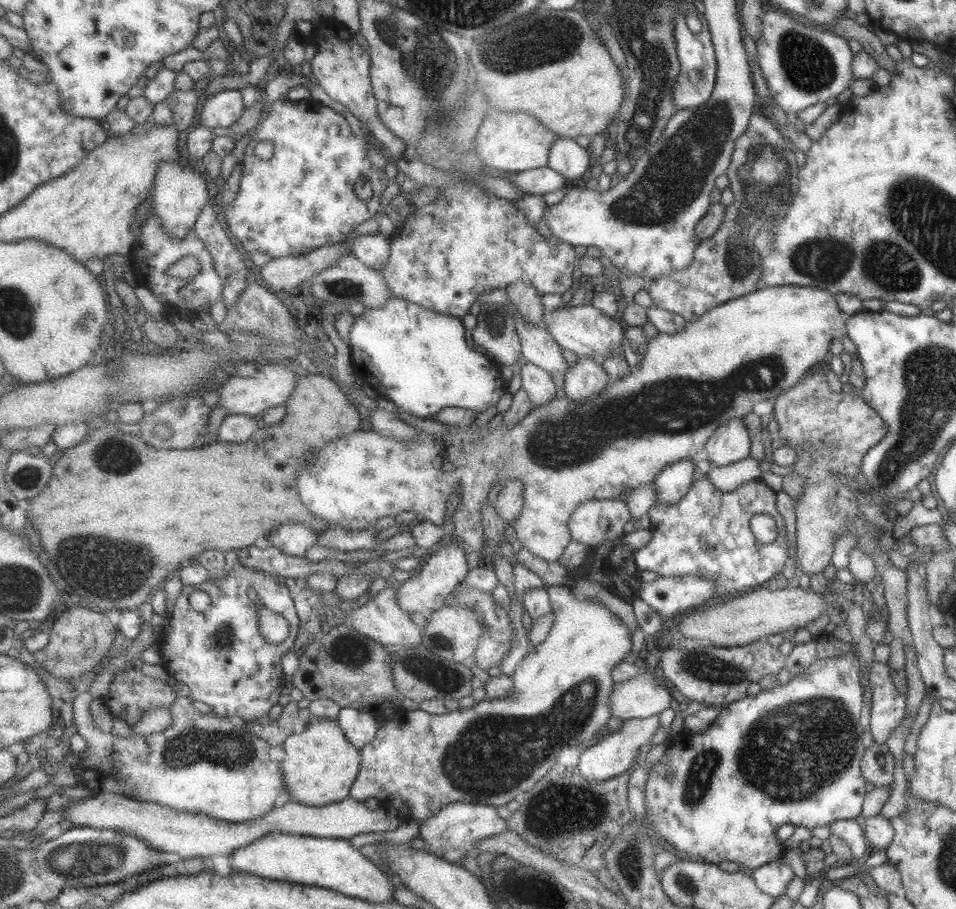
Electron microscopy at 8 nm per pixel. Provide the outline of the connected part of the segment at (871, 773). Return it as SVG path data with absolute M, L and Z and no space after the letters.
M873 743L864 750L861 762L861 777L874 786L887 786L892 782L895 762L885 743Z

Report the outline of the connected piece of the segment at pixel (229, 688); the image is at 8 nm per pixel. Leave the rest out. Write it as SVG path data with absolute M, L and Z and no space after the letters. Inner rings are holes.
M235 563L225 578L215 580L212 575L207 582L191 586L184 585L175 600L175 606L168 617L168 623L160 630L159 653L168 670L169 677L181 681L190 689L194 700L214 708L214 713L221 717L240 717L242 720L256 723L261 716L269 714L281 698L281 680L283 672L283 656L294 649L300 634L301 620L298 615L296 601L291 595L287 583L282 578L253 569L245 564ZM202 590L211 597L210 605L202 612L197 612L189 604L191 591ZM261 607L267 607L287 618L290 622L290 634L282 644L268 642L261 632Z

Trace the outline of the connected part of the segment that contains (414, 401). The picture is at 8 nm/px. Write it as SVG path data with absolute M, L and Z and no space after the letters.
M395 297L389 300L382 308L365 309L364 313L355 317L355 322L349 332L349 338L351 344L349 347L351 352L351 364L356 375L363 383L370 385L379 396L391 400L396 407L404 409L411 415L421 418L431 418L432 414L437 414L439 410L443 410L443 408L447 408L447 406L457 406L457 408L474 410L477 414L481 414L481 412L489 410L491 406L499 404L499 400L503 398L503 394L509 390L509 383L501 376L499 364L494 359L487 358L485 354L479 353L476 350L472 344L470 332L465 328L461 317L434 312L429 308L424 308L419 304L404 300L403 298Z

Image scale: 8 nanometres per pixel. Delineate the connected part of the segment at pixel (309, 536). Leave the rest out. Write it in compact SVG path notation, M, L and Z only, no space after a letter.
M289 522L289 524L283 524L283 526L275 528L273 532L269 532L265 544L280 548L291 556L303 557L309 548L319 544L319 535L321 533L305 524Z

